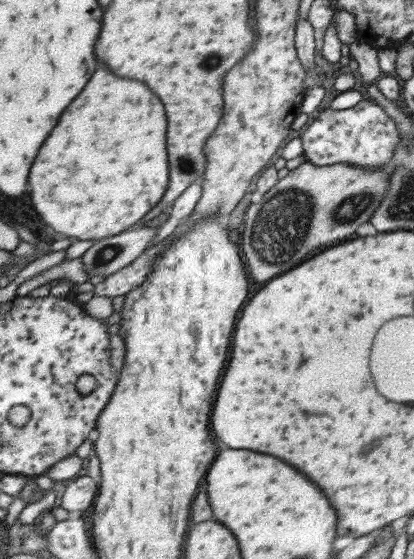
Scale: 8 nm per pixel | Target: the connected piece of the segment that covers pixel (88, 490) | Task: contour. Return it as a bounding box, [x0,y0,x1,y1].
[62,476,99,515]

